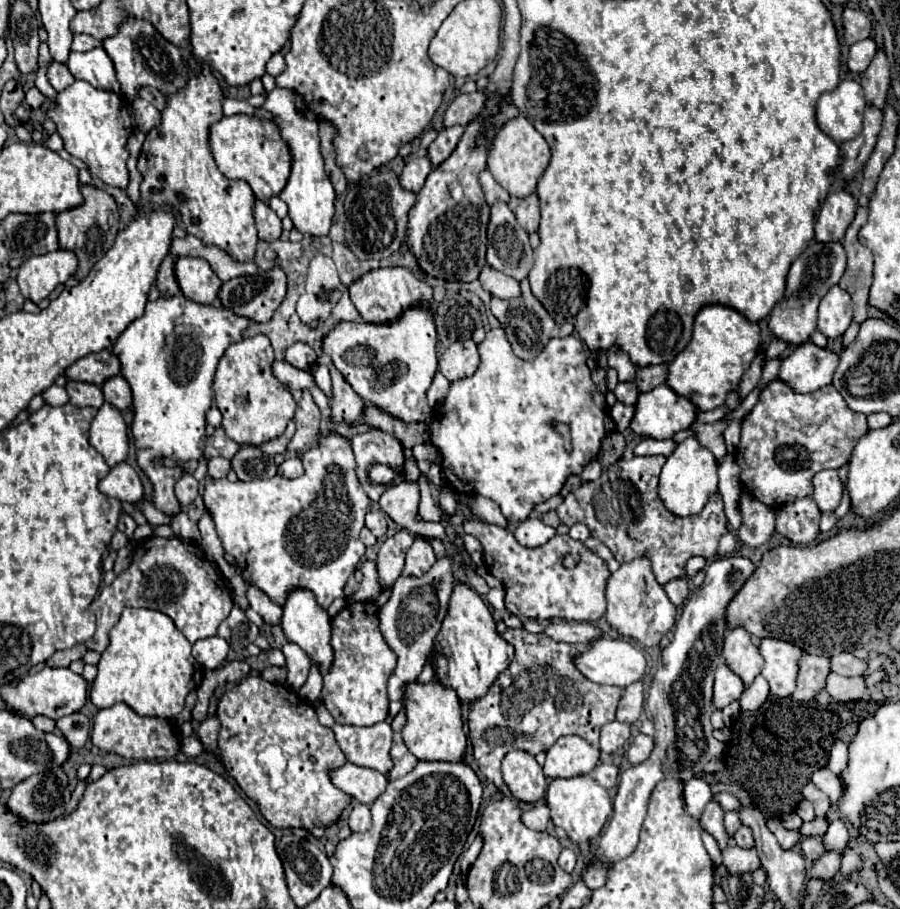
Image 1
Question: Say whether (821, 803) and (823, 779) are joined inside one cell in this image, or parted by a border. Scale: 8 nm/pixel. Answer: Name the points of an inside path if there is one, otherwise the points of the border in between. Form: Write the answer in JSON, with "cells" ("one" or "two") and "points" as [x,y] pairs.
{"cells":"two","points":[[811,780],[812,783],[814,783],[814,785],[818,787],[818,789],[821,789],[824,793],[826,793],[826,795],[828,795],[831,804]]}

